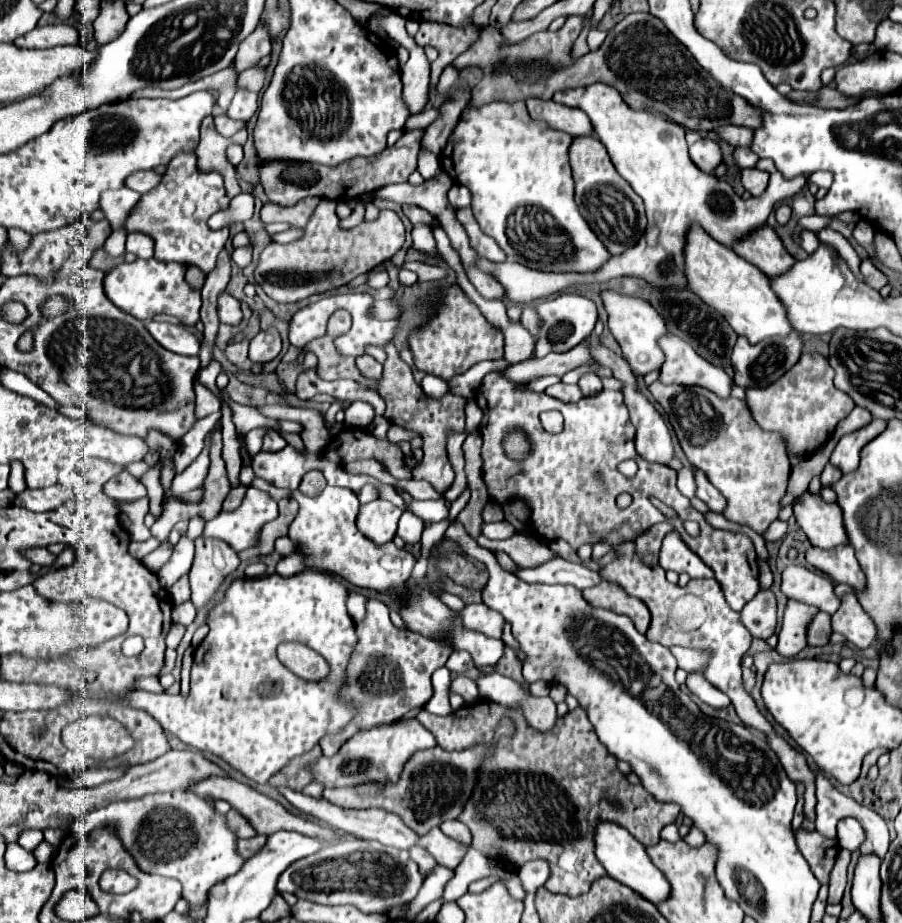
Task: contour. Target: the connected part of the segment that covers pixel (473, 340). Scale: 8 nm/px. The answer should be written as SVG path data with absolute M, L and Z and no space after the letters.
M457 285L447 289L447 297L439 307L437 315L423 329L413 333L409 341L411 341L411 351L415 357L417 369L437 375L441 379L451 379L455 375L461 375L483 359L503 357L501 331L491 327L491 323L487 323L487 319L477 309L477 305L469 301Z

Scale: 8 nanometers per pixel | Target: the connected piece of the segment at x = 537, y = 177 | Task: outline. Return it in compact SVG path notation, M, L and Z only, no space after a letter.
M493 101L491 105L483 105L479 109L467 107L439 155L443 171L457 183L471 189L471 209L483 233L497 241L507 259L529 269L549 273L595 273L611 259L605 245L597 239L577 209L575 183L569 165L571 139L573 137L567 133L547 129L541 121L531 121L525 103L515 105Z

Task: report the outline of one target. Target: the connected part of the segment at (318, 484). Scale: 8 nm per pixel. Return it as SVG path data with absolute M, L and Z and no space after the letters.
M310 471L306 473L299 485L299 490L302 493L309 496L315 497L316 492L321 492L326 486L326 481L323 475L319 471Z

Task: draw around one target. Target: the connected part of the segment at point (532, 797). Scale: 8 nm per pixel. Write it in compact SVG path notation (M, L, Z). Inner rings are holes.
M479 701L475 705L465 705L457 709L455 713L447 717L431 715L429 711L421 709L417 715L417 721L429 729L437 743L447 749L447 751L461 751L467 749L479 741L491 741L495 735L495 727L509 717L515 725L515 733L511 737L501 737L499 739L499 753L491 757L491 761L485 761L483 773L479 773L479 785L475 787L475 793L471 801L467 801L467 809L459 815L459 821L463 821L471 833L473 833L473 847L479 849L481 853L487 855L487 845L503 845L507 849L507 859L513 867L523 865L529 859L545 859L551 867L551 877L547 881L547 889L553 893L563 893L569 897L585 895L589 893L591 885L605 877L607 871L595 857L595 829L603 821L617 823L621 827L627 827L633 837L637 837L643 845L651 847L659 843L659 833L665 825L675 823L681 807L677 803L659 803L651 793L647 793L643 787L631 785L627 777L617 769L617 759L601 745L599 737L593 731L593 725L589 723L587 711L583 707L577 707L569 711L563 719L557 719L555 727L547 733L539 733L531 729L519 709L507 709L501 705L495 705L491 701ZM603 789L611 789L627 809L611 809L601 797Z

